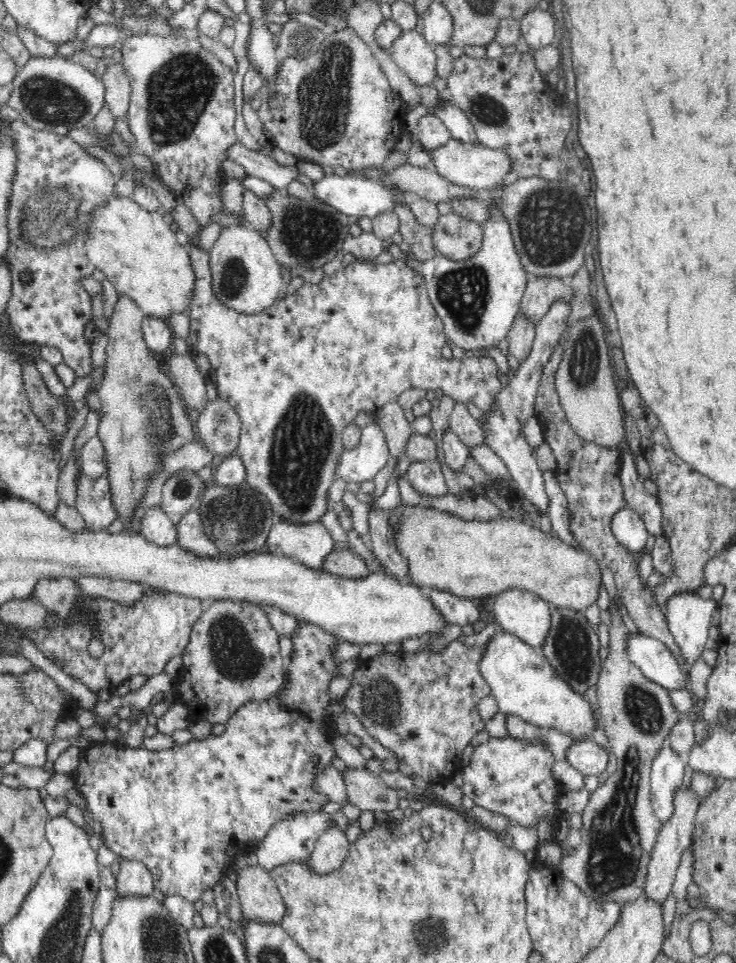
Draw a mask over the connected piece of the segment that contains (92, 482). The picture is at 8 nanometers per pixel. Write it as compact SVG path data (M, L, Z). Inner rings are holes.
M108 473L98 478L82 474L77 481L75 508L85 520L85 528L92 531L104 530L114 519L119 518L114 501Z

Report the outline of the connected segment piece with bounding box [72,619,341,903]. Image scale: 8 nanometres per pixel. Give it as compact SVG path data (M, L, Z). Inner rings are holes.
M306 619L298 620L300 624L291 634L293 653L290 656L290 664L285 670L285 685L282 688L282 700L279 698L270 698L264 701L250 701L235 712L233 718L230 718L226 725L224 734L221 736L210 736L205 739L196 739L189 744L174 745L169 750L160 750L159 752L150 752L144 747L138 749L128 749L120 743L104 743L91 744L88 748L81 751L78 768L72 773L75 781L75 789L80 791L85 798L87 807L91 812L93 819L101 823L102 842L111 849L117 856L120 855L123 860L138 860L143 862L154 879L153 885L161 890L163 894L177 894L183 896L186 900L194 903L202 896L202 892L207 888L213 888L218 881L223 879L225 871L233 867L235 856L242 850L248 850L252 846L259 846L262 838L268 834L268 830L280 820L284 820L288 814L292 812L309 812L322 811L322 806L328 804L328 795L322 792L316 792L313 786L317 777L327 770L328 766L333 766L332 762L337 758L331 738L328 732L324 732L324 728L329 724L329 718L326 717L325 709L332 702L330 696L330 680L336 678L338 674L338 661L332 655L332 648L338 642L339 638L328 633L326 629L309 623Z

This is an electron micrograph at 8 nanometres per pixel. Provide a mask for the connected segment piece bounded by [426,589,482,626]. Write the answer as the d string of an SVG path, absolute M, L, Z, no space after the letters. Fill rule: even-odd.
M438 589L428 590L427 595L433 602L433 605L446 617L449 624L474 624L482 619L480 610L472 599L454 596L451 592Z

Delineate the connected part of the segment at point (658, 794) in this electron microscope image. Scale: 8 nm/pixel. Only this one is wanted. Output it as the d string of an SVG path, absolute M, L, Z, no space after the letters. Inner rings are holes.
M667 744L650 765L650 794L654 814L663 825L673 813L673 794L682 788L686 761Z

